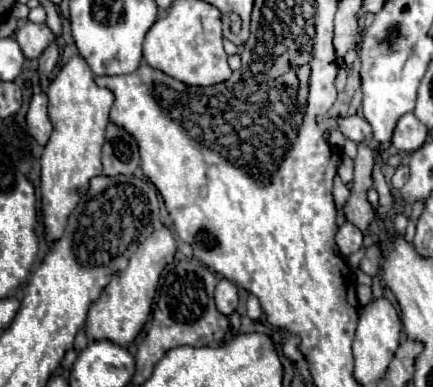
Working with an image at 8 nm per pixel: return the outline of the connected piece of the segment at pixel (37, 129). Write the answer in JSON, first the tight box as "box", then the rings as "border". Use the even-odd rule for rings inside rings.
{"box":[26,93,52,145],"border":[[[38,93],[30,101],[30,109],[26,115],[28,123],[28,133],[40,143],[46,145],[52,133],[52,121],[48,117],[48,97],[44,93]]]}

